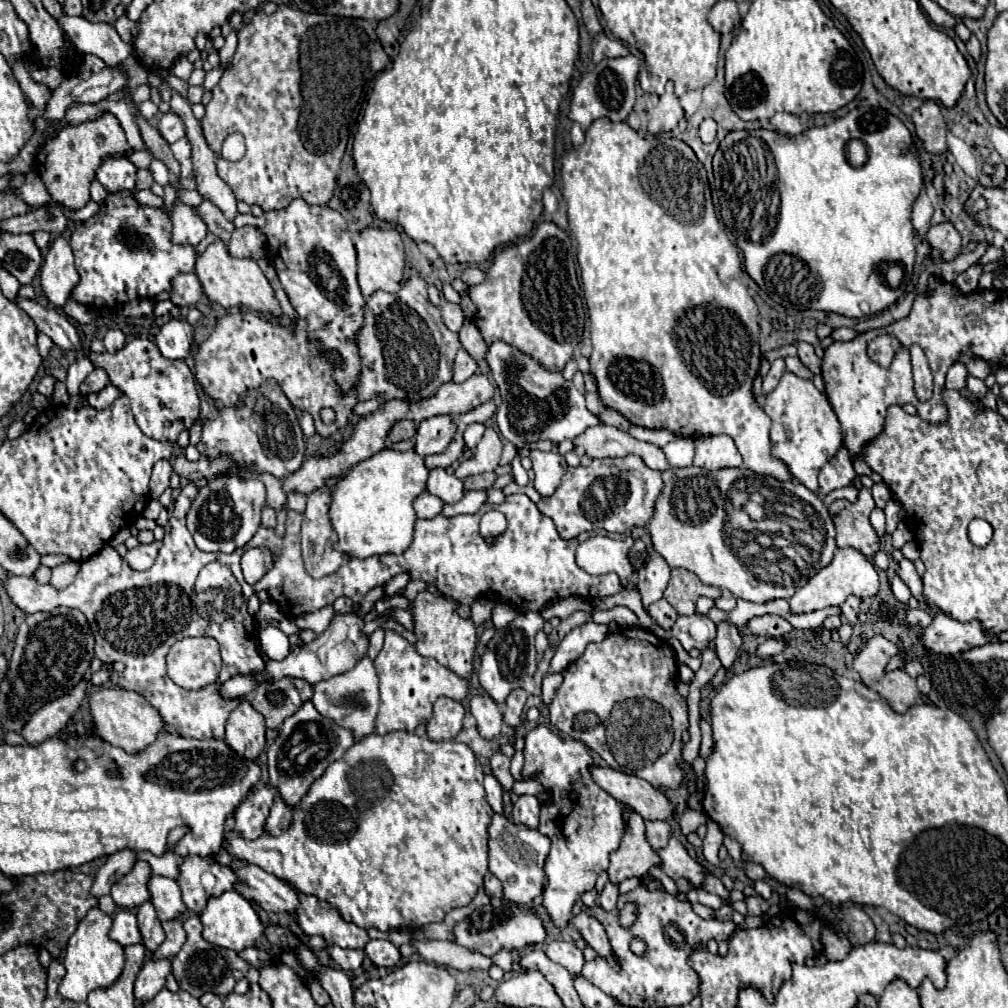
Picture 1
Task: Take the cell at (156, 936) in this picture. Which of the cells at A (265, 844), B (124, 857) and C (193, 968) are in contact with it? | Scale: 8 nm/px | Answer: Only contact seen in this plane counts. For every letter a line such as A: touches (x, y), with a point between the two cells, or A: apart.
A: apart
B: apart
C: apart

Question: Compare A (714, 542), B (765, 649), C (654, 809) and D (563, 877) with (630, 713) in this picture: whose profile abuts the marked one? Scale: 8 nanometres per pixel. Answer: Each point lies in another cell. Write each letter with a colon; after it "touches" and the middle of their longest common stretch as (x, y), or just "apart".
A: apart
B: apart
C: touches (631, 774)
D: touches (587, 746)

